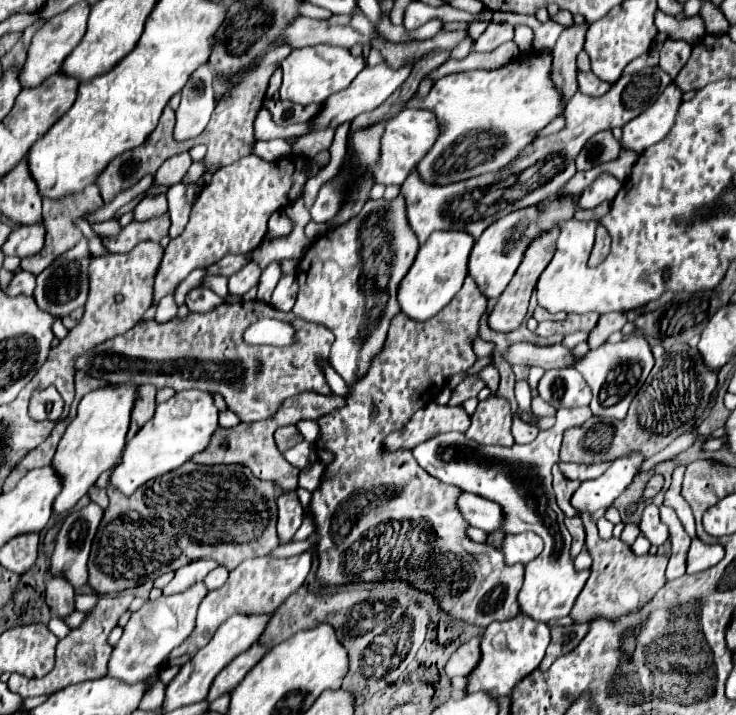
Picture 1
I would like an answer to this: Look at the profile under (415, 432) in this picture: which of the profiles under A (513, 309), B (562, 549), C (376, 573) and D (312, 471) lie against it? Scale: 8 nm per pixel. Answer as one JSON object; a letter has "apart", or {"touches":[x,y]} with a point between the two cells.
{"A":"apart","B":{"touches":[438,434]},"C":{"touches":[401,428]},"D":"apart"}

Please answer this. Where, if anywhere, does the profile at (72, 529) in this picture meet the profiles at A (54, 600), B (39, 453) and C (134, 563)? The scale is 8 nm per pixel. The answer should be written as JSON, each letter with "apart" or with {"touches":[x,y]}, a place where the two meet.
{"A":{"touches":[64,579]},"B":"apart","C":{"touches":[90,548]}}

